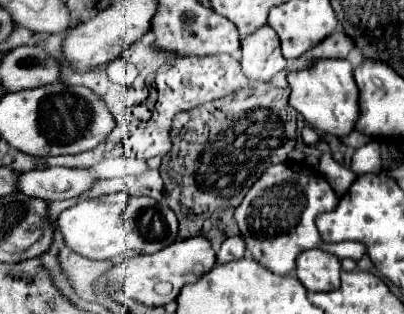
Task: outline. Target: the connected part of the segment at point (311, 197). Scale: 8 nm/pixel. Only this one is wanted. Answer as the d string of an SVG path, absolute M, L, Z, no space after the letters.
M277 164L269 166L263 176L251 186L243 204L235 210L235 220L245 238L247 250L251 256L267 266L273 274L285 276L293 274L295 260L301 252L311 248L321 248L325 252L335 254L337 258L359 260L365 252L363 244L357 242L323 242L319 230L315 226L315 218L321 212L335 210L339 196L331 190L329 182L313 168L303 164Z

